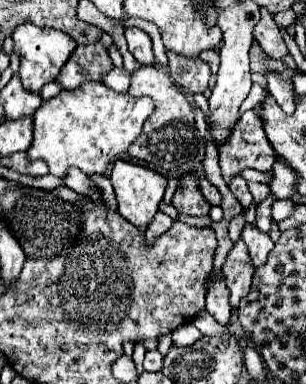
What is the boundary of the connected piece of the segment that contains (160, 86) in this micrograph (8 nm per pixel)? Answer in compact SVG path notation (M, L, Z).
M141 65L137 71L131 73L131 87L129 95L147 95L155 101L155 111L153 115L145 121L141 135L135 139L135 143L129 147L129 155L137 161L145 161L155 165L153 169L161 173L163 177L167 175L167 161L173 161L173 157L179 159L179 169L185 171L197 171L203 175L201 163L193 163L197 153L199 153L199 133L195 129L195 119L193 119L193 109L187 103L185 95L177 91L173 81L167 77L167 73L159 67L149 67Z

